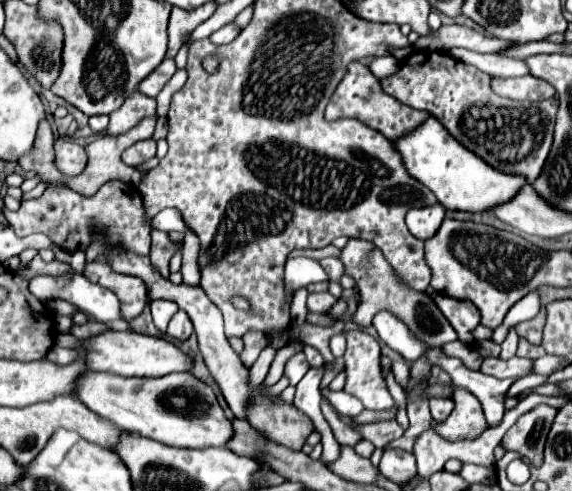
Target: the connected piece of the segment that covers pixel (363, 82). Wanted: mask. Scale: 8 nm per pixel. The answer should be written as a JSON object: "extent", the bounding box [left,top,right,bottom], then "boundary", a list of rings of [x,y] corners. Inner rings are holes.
{"extent":[325,63,431,141],"boundary":[[[353,63],[349,65],[349,73],[345,75],[345,79],[339,83],[339,87],[335,89],[327,109],[325,109],[325,119],[327,121],[337,121],[337,119],[357,119],[377,131],[381,131],[387,139],[397,141],[405,135],[409,135],[411,131],[415,131],[419,125],[423,125],[427,119],[431,117],[431,113],[427,111],[417,111],[413,107],[401,105],[397,99],[389,97],[379,79],[371,73],[371,69],[363,63]]]}

